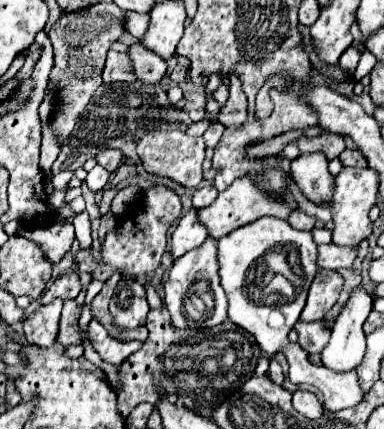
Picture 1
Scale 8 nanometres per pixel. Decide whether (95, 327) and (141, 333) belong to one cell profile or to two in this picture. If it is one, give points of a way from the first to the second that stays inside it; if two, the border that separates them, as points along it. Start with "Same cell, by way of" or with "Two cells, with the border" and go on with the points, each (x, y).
Two cells, with the border (106, 329), (107, 332), (109, 332), (109, 334), (117, 340), (139, 340), (139, 342), (143, 343)

